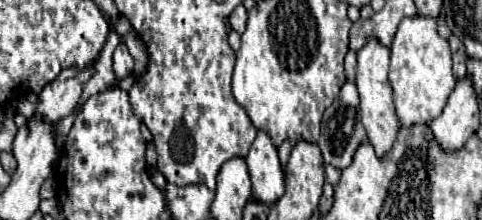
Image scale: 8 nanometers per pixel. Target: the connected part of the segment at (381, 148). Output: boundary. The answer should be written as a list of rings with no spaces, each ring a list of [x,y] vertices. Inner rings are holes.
[[[369,38],[367,44],[357,50],[357,88],[361,96],[361,120],[367,130],[369,142],[375,146],[377,154],[385,154],[387,150],[391,150],[395,134],[399,130],[399,120],[393,106],[393,92],[387,78],[389,56],[391,56],[389,48],[383,46],[377,38]]]

